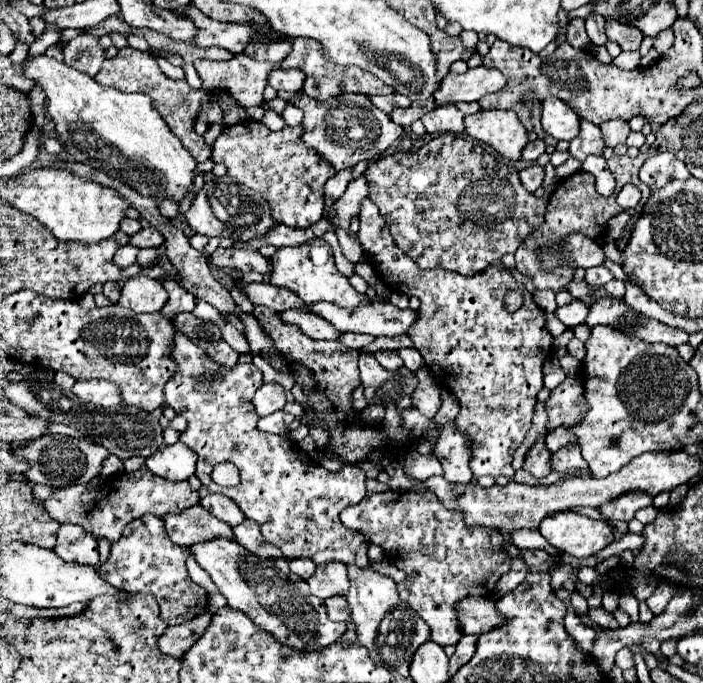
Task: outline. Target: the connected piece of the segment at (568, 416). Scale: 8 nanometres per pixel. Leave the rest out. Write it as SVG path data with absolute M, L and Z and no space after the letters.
M569 376L565 378L563 384L559 384L555 390L551 390L549 400L545 402L549 422L547 422L547 432L553 432L555 428L571 428L577 426L587 412L587 402L585 402L585 388L583 388L583 378L581 376Z

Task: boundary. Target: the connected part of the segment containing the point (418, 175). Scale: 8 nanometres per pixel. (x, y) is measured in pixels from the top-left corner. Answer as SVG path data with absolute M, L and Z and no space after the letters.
M443 134L443 136L437 136L433 138L429 144L425 144L423 148L419 148L417 152L401 152L401 154L395 154L395 156L381 156L379 162L371 164L369 170L365 172L367 180L369 180L369 198L379 206L381 210L381 216L387 220L389 224L389 230L391 230L391 236L395 240L395 244L411 258L417 262L419 268L445 268L445 270L451 270L451 272L459 272L463 276L473 276L481 270L485 270L489 264L493 262L499 262L505 254L515 254L519 244L529 236L533 234L545 220L545 206L547 206L547 200L545 198L535 198L533 194L529 194L521 182L519 182L519 176L517 176L517 170L511 166L511 164L505 164L497 154L491 154L487 150L481 148L479 142L475 140L467 140L463 136L451 136L451 134Z

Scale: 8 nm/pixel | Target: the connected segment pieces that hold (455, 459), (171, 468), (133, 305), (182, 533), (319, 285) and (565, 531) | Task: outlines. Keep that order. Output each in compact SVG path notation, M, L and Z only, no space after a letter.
M449 420L443 426L433 454L443 464L445 478L449 482L469 482L473 478L473 472L469 468L471 442L469 436L465 436L465 432L457 430L455 420Z
M183 442L157 450L145 462L145 466L153 470L153 474L169 480L187 480L191 474L195 474L195 464L197 454Z
M135 276L123 284L119 304L135 312L159 312L167 302L167 292L159 280Z
M193 506L193 510L185 510L185 514L169 514L169 518L163 518L163 522L169 538L177 546L191 546L215 538L235 540L231 526L217 520L203 506Z
M313 238L311 242L305 242L303 246L295 248L281 248L273 258L273 274L269 276L269 282L287 288L295 292L307 306L315 302L331 302L337 306L365 306L371 300L365 294L359 294L349 280L337 270L335 258L333 258L333 248L323 240L323 238Z
M559 512L555 516L547 516L541 522L539 532L559 552L577 558L593 556L615 540L607 522L591 520L577 512Z

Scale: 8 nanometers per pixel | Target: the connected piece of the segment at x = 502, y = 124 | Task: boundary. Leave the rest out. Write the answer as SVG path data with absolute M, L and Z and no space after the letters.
M481 110L479 114L465 116L465 134L493 146L507 160L521 160L521 150L527 146L527 130L513 110Z

